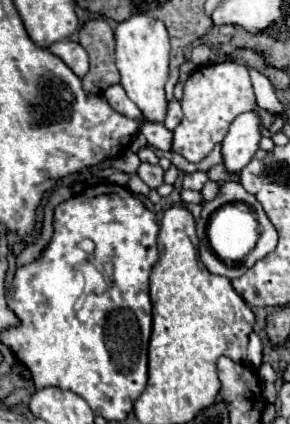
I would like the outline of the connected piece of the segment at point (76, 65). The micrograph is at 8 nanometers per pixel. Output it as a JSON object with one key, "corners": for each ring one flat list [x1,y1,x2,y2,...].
{"corners":[[60,40,48,48,54,56,58,56,76,76,84,76,88,72,88,54,86,50,72,40]]}

